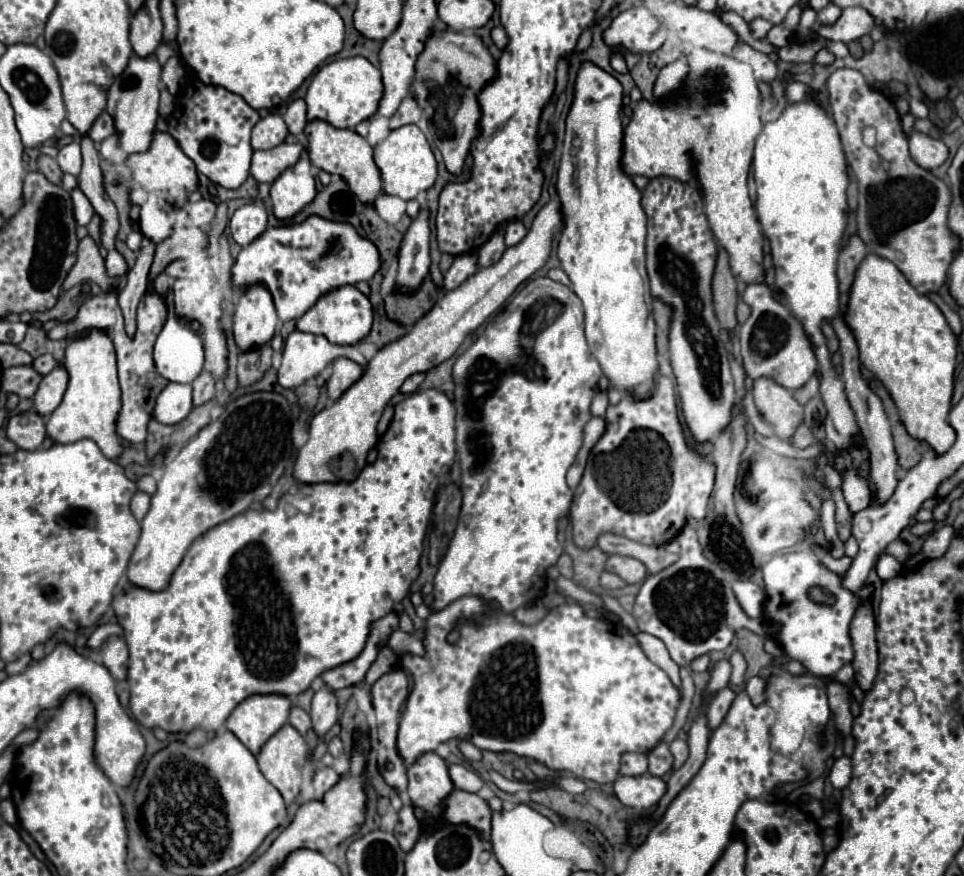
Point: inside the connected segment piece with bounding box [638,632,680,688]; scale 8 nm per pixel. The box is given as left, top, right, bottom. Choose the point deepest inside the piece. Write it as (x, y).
(653, 648)

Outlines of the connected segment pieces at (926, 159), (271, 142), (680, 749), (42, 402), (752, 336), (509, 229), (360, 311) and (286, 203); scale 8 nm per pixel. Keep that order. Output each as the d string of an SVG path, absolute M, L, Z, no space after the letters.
M912 132L912 136L908 136L908 142L914 162L926 170L934 170L942 166L948 158L948 146L942 140L934 140L926 134Z
M268 114L252 128L252 148L254 150L268 150L282 144L288 136L286 122L280 114Z
M676 738L672 744L670 744L670 750L672 750L672 756L674 756L674 768L680 768L684 762L686 762L686 756L688 756L688 742L686 740L680 740Z
M54 368L50 374L42 378L32 400L40 416L48 416L54 408L58 408L66 392L66 384L68 384L68 372L64 368Z
M768 278L762 284L748 286L748 290L742 294L742 300L752 308L750 318L738 330L742 346L740 354L748 378L758 380L762 376L770 376L776 384L782 384L788 390L802 388L816 372L818 360L804 334L802 324L790 314L790 310L782 302L774 298L772 280Z
M514 220L514 222L510 222L508 226L506 226L506 246L514 246L514 244L518 244L522 238L522 234L526 234L526 228L524 228L524 224L520 222L520 220Z
M342 286L322 296L298 322L296 328L310 334L324 334L332 344L358 344L372 328L372 304L356 286Z
M302 156L294 166L284 170L270 188L274 216L280 220L292 218L316 196L316 182L310 172L308 156Z

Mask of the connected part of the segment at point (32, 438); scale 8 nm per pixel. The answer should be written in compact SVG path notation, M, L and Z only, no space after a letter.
M24 412L8 420L6 436L22 450L36 450L46 438L46 426L36 412Z

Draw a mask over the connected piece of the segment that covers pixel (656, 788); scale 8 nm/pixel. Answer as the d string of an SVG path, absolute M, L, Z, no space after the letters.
M650 774L620 776L614 782L614 792L622 804L644 812L660 802L666 792L666 782Z

